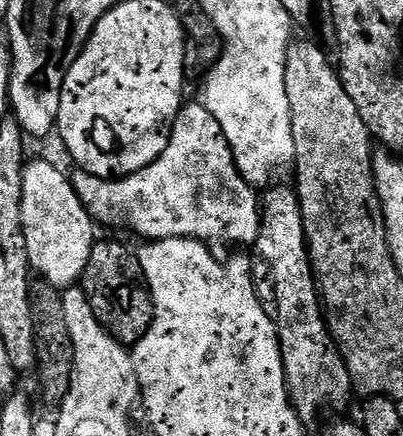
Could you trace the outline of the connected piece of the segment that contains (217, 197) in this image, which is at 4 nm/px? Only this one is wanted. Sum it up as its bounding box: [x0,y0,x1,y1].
[70,102,260,246]

